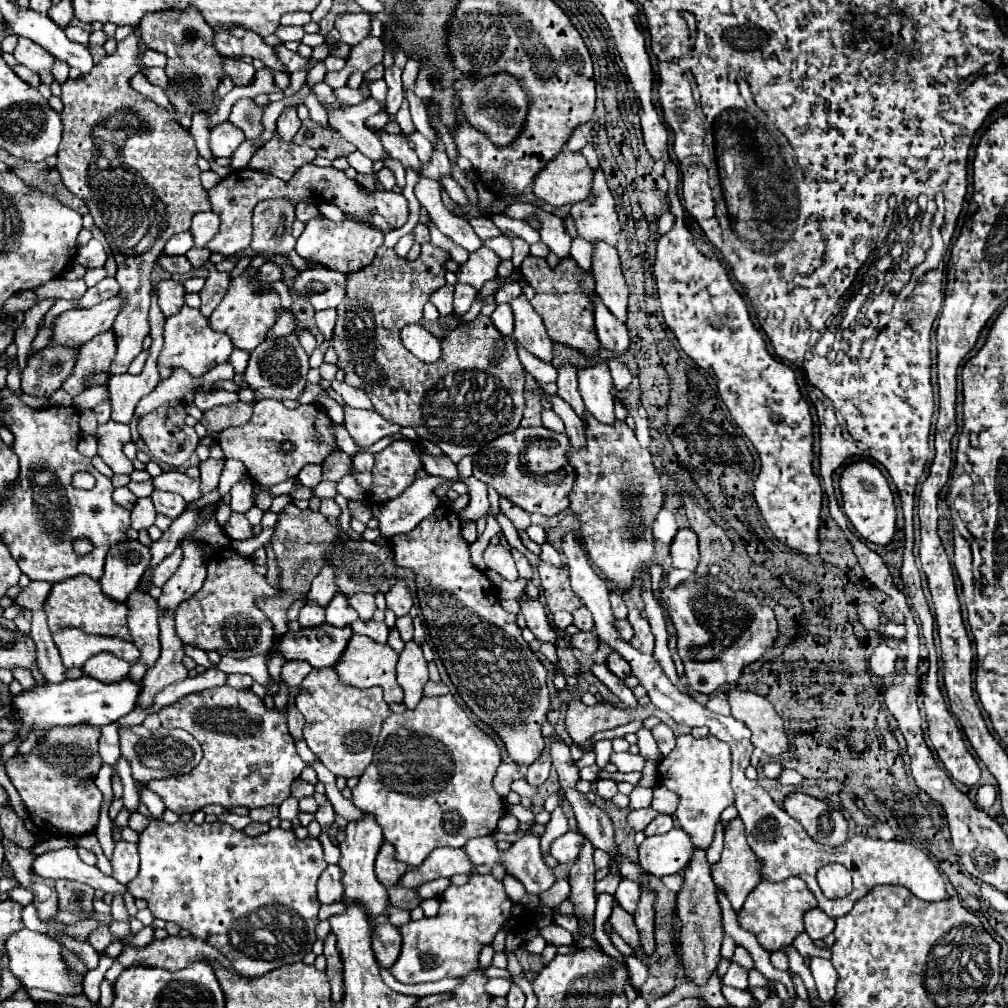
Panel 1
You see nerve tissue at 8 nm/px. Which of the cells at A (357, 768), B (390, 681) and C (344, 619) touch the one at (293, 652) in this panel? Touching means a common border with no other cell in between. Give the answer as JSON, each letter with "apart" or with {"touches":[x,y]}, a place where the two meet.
{"A":{"touches":[324,667]},"B":{"touches":[344,651]},"C":{"touches":[339,627]}}

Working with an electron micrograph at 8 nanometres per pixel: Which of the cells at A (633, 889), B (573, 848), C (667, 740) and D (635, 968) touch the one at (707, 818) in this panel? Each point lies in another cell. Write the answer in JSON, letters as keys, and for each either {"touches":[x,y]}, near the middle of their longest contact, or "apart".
{"A":"apart","B":"apart","C":{"touches":[672,749]},"D":"apart"}

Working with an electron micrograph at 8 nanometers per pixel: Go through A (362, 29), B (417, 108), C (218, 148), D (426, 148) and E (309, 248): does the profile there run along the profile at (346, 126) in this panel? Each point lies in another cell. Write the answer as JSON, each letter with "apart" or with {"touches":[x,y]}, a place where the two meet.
{"A":"apart","B":"apart","C":"apart","D":"apart","E":"apart"}

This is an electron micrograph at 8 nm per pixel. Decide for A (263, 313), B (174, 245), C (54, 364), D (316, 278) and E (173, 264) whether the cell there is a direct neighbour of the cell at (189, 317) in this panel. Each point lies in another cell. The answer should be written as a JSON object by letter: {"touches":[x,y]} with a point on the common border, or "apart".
{"A":{"touches":[221,332]},"B":"apart","C":"apart","D":"apart","E":"apart"}

